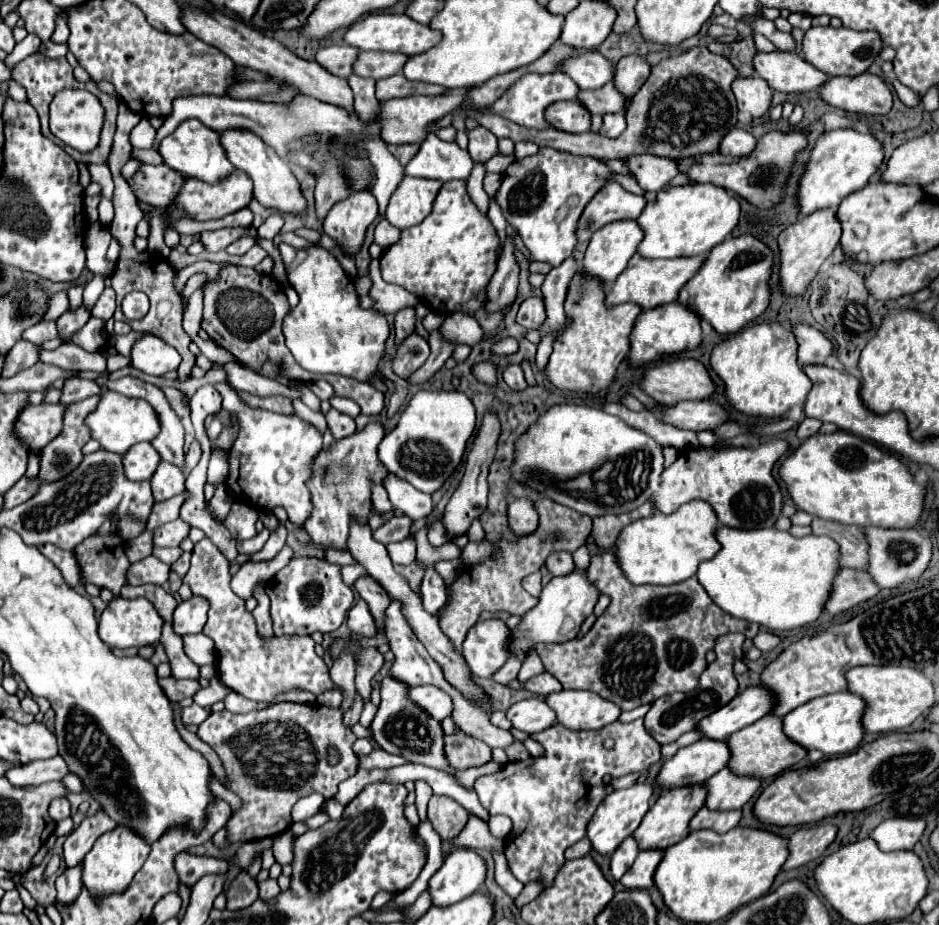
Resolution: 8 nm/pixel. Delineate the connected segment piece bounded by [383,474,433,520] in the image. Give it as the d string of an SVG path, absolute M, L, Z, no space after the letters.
M387 474L383 480L383 486L389 494L393 508L401 510L405 516L419 520L419 518L425 518L431 514L431 510L433 510L431 496L421 490L415 490L407 480L403 480L395 474Z

